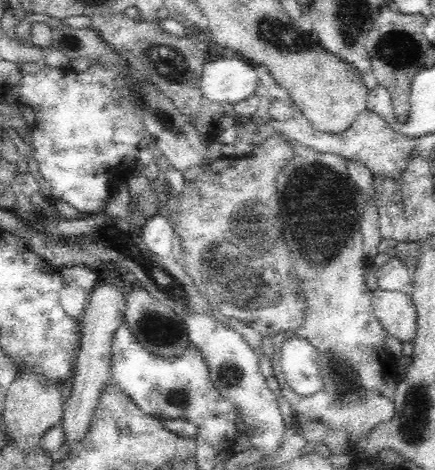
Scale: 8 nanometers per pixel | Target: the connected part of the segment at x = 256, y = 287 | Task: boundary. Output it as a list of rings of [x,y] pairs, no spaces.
[[[281,134],[269,135],[266,137],[248,156],[243,157],[224,157],[212,161],[202,174],[199,174],[194,180],[186,183],[184,190],[176,196],[168,196],[167,201],[161,206],[161,213],[164,213],[168,221],[172,223],[172,228],[182,239],[182,247],[184,251],[180,264],[183,265],[185,272],[193,279],[196,288],[200,290],[200,294],[207,298],[213,310],[222,312],[226,318],[234,318],[238,322],[242,322],[262,333],[264,340],[271,341],[273,336],[293,328],[298,328],[303,322],[306,322],[306,302],[302,298],[302,290],[300,290],[300,281],[294,275],[292,260],[290,260],[290,250],[286,248],[284,236],[282,236],[282,226],[276,224],[276,214],[278,214],[277,199],[277,179],[284,170],[286,164],[293,158],[293,145]]]

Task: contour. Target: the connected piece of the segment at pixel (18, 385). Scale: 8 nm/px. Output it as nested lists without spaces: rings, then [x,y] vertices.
[[[18,370],[15,380],[7,389],[2,413],[8,438],[22,450],[39,446],[44,433],[62,420],[64,398],[58,386],[50,384],[39,372]]]

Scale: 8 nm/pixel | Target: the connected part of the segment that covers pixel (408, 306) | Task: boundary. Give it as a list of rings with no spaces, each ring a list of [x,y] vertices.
[[[376,289],[372,294],[373,312],[382,328],[402,343],[412,341],[417,331],[417,313],[407,292]]]

